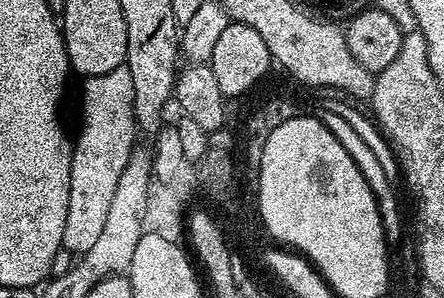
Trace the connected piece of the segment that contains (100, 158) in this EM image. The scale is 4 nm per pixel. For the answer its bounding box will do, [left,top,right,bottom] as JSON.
[63,65,137,257]

